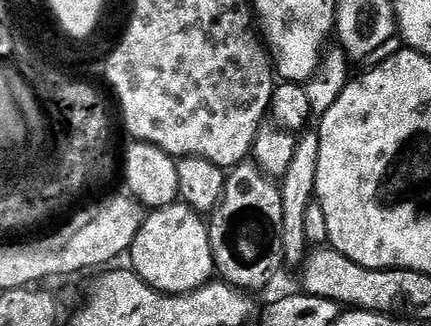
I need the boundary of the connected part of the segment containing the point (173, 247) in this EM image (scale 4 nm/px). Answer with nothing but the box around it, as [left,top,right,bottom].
[131,200,216,294]

